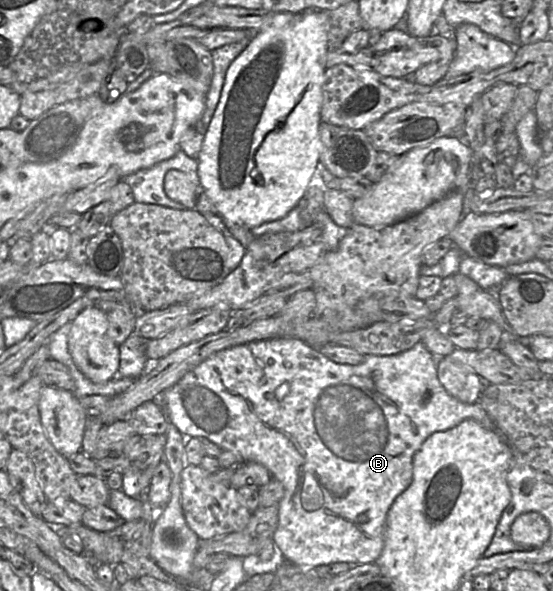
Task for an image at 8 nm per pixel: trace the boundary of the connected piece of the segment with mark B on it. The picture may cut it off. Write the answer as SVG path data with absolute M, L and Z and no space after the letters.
M271 338L249 342L214 353L187 372L174 386L165 390L159 403L169 422L186 438L206 438L223 451L230 451L245 462L258 462L282 483L284 497L278 503L278 526L274 543L281 549L286 561L300 567L315 568L321 565L344 562L353 565L375 563L384 548L385 523L388 511L396 498L410 485L413 477L413 459L424 441L433 433L449 430L466 419L474 419L490 429L495 424L479 402L464 403L451 396L438 377L438 358L423 342L395 355L365 356L359 365L339 364L324 356L318 348L298 338Z

